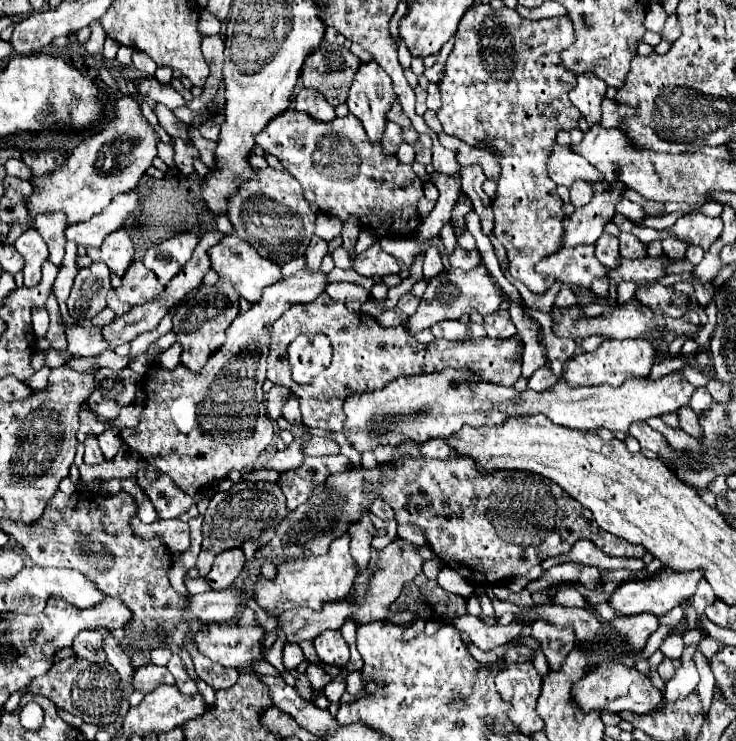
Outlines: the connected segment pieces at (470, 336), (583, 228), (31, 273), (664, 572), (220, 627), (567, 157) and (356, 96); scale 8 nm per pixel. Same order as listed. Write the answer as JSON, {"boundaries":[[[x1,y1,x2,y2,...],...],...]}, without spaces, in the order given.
{"boundaries":[[[439,322,431,328,435,338,445,340,481,340,487,336,485,328,479,324,463,324,463,322]],[[623,182,609,184,605,192,595,192,587,206,577,208,577,212,563,222,565,246,573,248,579,244,595,244,603,234,603,226,613,218,615,204,621,200,625,190,627,186]],[[31,228,19,236,14,246,17,252,25,258,25,268,23,268,25,286,37,286,41,280,41,266,45,264,49,256,45,240,41,238,37,230]],[[661,568,653,578,643,578,643,580,629,580,623,582,609,598,611,608,615,610,615,616,637,616,643,612,665,616,667,612,671,612,675,606,689,602,695,594,697,582,703,578,703,574,699,570,693,572,675,572,671,568]],[[207,624,207,632,197,632,193,642,209,660,239,670,261,658,263,636,265,630,261,626,243,628,235,624]],[[555,144,553,154,549,158,549,178,557,186,567,186,567,188,571,188,577,180,587,184,603,182,603,174,595,166,583,160,583,156,571,152,567,146,559,144]],[[375,62,361,64,351,84,347,106,349,112,363,122,367,136,373,144,379,144,383,138,387,122,385,114,389,112,393,102,397,102,397,96,393,92,387,72]]]}

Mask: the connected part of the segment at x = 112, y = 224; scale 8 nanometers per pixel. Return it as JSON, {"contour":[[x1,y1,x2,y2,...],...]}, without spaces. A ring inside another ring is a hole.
{"contour":[[131,190,127,194,119,194,113,198,113,202,97,216,93,216,89,222,71,224,65,230,65,238,73,240,79,246,99,246,103,238,123,226,123,222,131,216,131,212,137,208,139,192]]}

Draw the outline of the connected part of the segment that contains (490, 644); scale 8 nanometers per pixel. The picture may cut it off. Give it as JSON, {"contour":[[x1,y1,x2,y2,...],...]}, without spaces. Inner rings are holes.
{"contour":[[453,616,453,618,443,618,445,622,451,622,457,630,465,632,469,636,469,640,481,648,481,650,491,650,503,644,509,644,511,640,519,638,521,634,521,624,509,624,509,626,487,626,481,620,477,620,477,616]]}

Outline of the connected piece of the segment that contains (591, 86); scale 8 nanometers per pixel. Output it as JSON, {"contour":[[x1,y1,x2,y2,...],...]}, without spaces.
{"contour":[[593,74,577,76,577,86,569,94,569,98,573,106,581,112,581,116,587,120,589,126,599,124,601,102,603,102,605,90,607,90,607,84,603,84,603,80,599,80,597,76]]}

